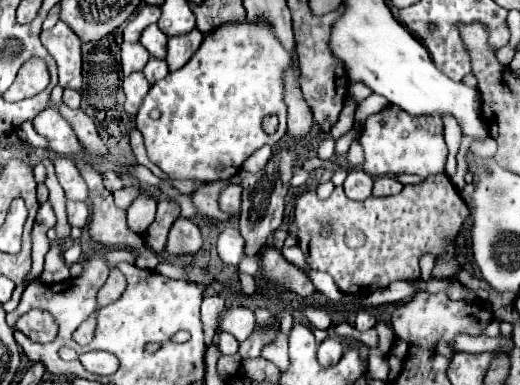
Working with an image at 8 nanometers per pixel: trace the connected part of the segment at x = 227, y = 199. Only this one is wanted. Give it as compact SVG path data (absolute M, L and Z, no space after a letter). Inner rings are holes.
M230 184L222 194L220 194L220 208L230 214L236 216L240 212L240 196L242 196L242 188Z

